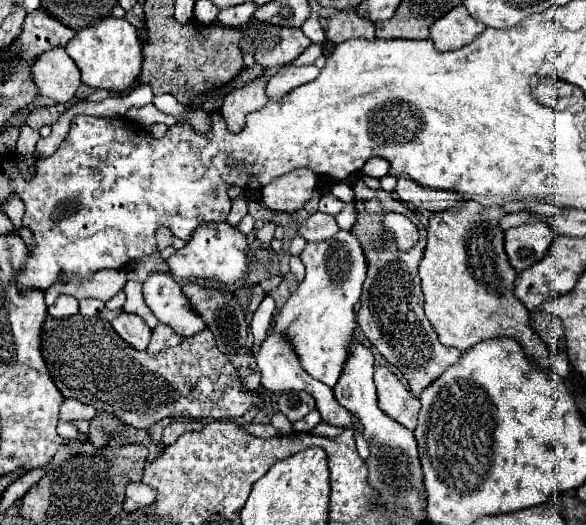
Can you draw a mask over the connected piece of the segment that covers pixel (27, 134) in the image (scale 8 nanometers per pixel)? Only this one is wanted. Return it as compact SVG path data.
M21 125L16 151L21 154L33 154L37 147L37 141L39 141L39 133L35 129L31 129L29 125Z

